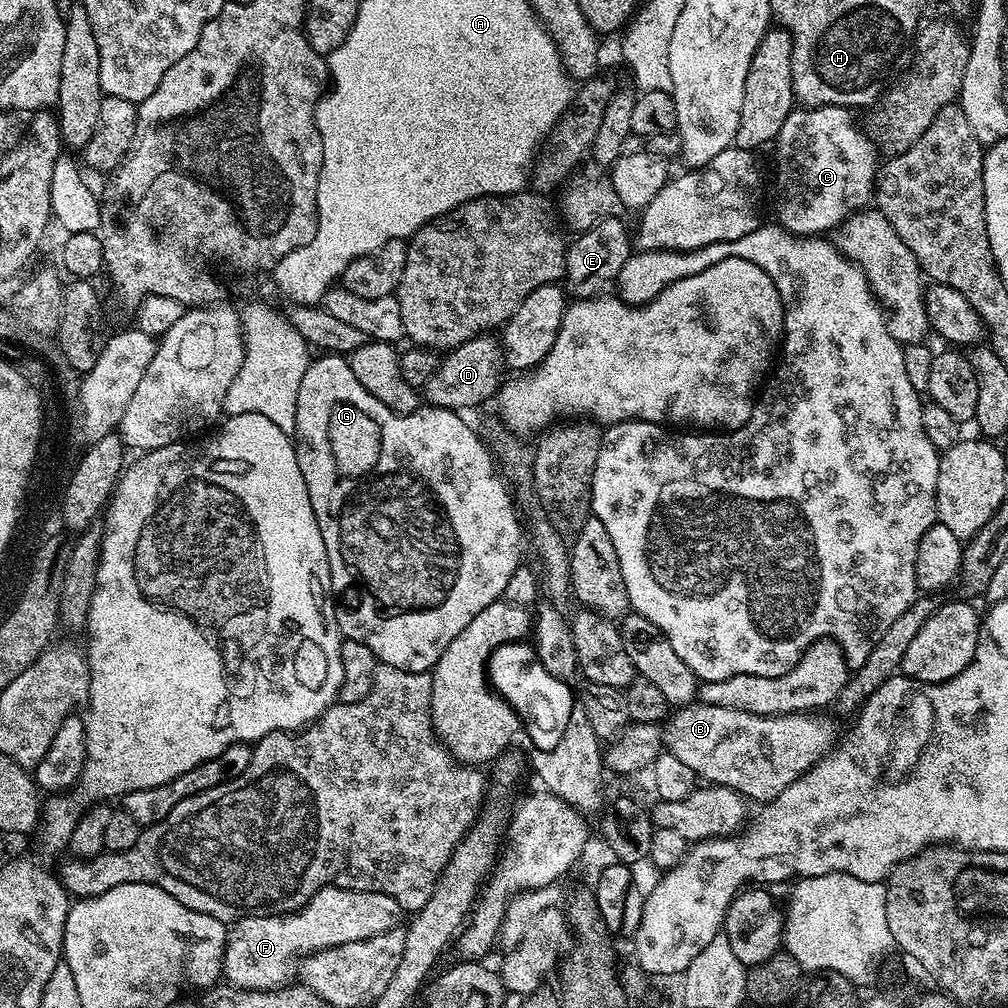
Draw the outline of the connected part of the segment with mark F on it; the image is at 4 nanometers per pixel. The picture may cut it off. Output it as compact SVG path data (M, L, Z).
M327 884L304 901L304 907L287 914L242 916L228 928L224 946L223 979L236 988L283 988L291 985L298 976L298 962L310 952L320 952L346 942L374 938L401 923L402 909L390 894L359 892L349 888L336 888Z

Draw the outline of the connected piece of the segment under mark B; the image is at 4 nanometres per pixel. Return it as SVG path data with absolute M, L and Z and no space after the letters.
M693 702L677 707L667 717L662 744L674 758L690 766L701 781L732 788L749 801L767 802L836 747L836 724L824 715L828 714L811 711L759 716L746 714L746 710Z

